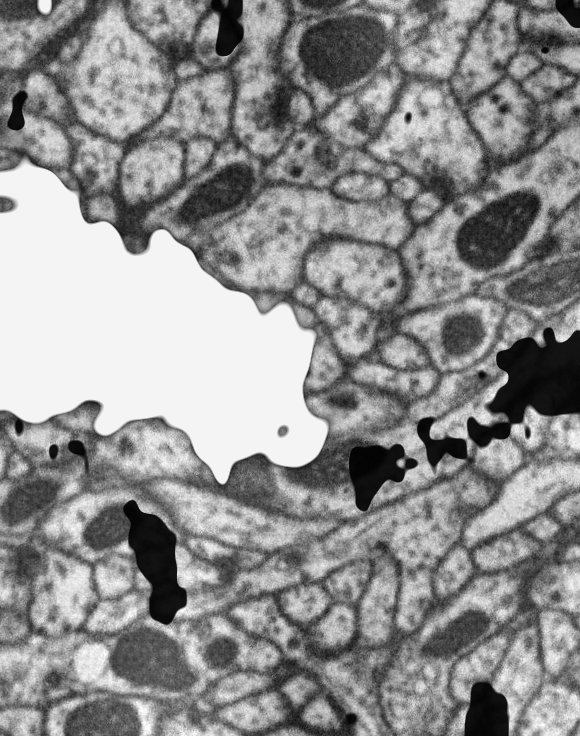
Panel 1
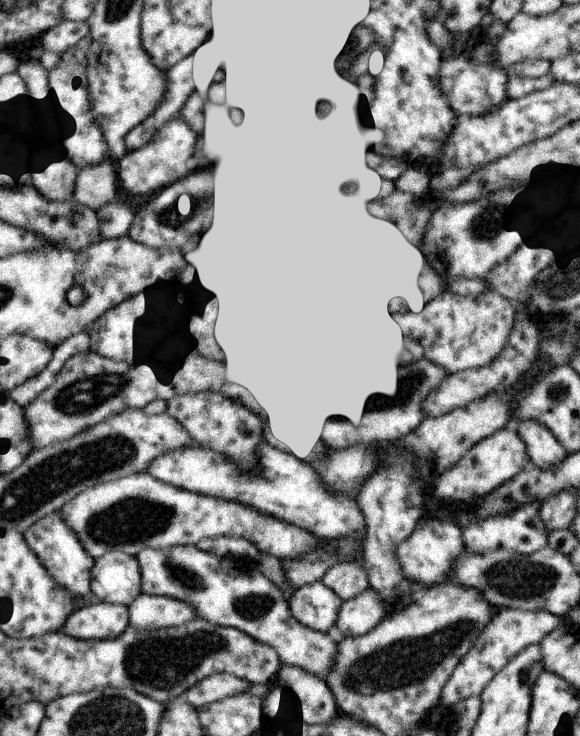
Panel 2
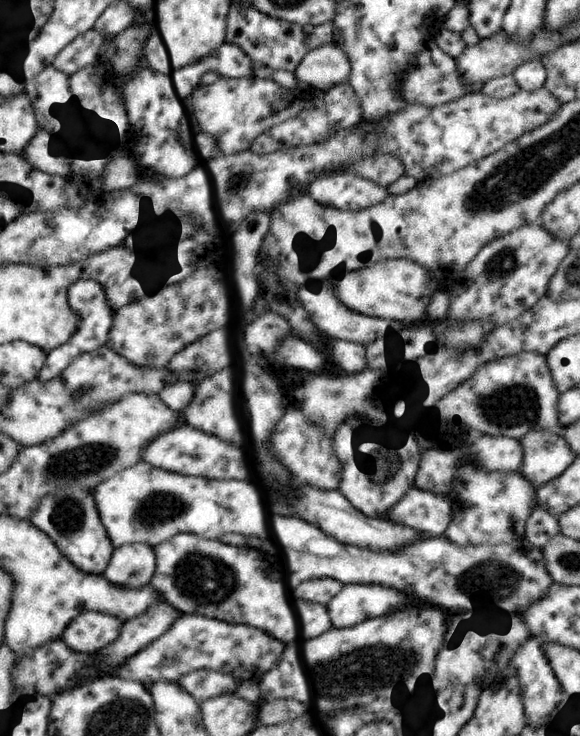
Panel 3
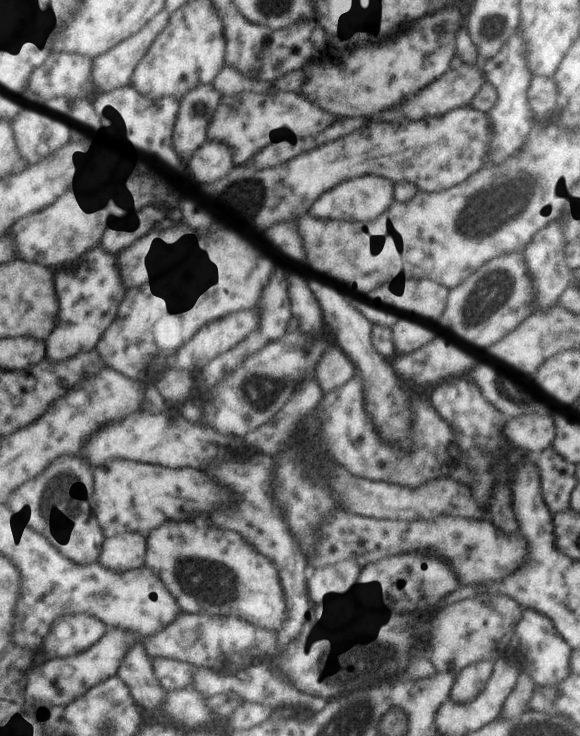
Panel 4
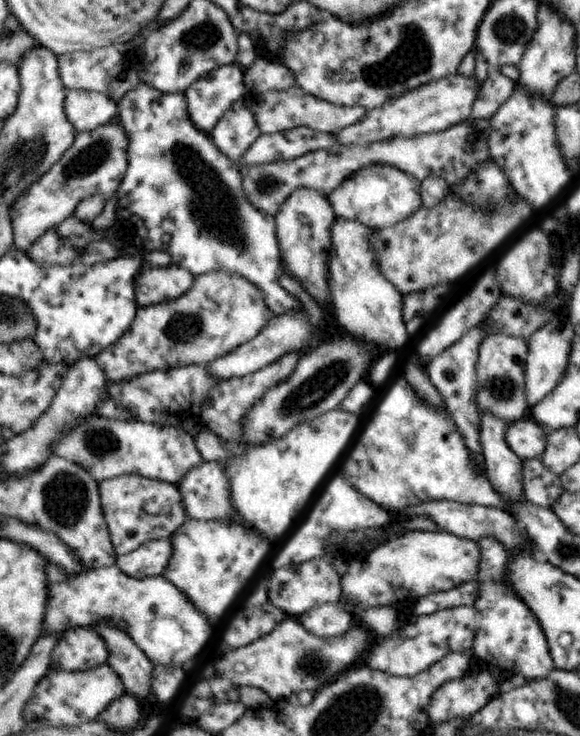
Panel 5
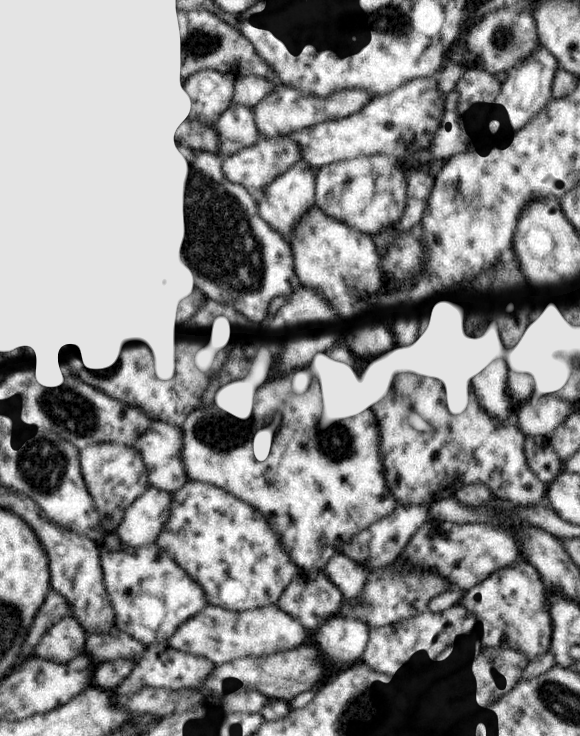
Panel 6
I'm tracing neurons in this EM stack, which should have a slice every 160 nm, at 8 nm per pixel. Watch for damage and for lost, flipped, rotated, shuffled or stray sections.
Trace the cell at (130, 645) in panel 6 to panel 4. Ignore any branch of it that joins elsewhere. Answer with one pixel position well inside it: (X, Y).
(173, 675)

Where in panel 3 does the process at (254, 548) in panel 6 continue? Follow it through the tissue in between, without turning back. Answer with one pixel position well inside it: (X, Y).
(198, 576)

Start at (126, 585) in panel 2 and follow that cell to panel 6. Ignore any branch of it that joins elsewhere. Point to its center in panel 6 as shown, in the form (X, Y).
(143, 523)

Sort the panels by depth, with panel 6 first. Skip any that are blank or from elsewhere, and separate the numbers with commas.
6, 5, 4, 3, 2, 1

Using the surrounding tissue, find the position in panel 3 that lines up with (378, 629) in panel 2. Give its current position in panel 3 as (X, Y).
(363, 633)

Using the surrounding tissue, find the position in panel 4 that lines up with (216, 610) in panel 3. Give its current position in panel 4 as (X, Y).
(207, 605)

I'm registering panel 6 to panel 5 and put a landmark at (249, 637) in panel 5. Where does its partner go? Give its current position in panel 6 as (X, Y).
(265, 643)

